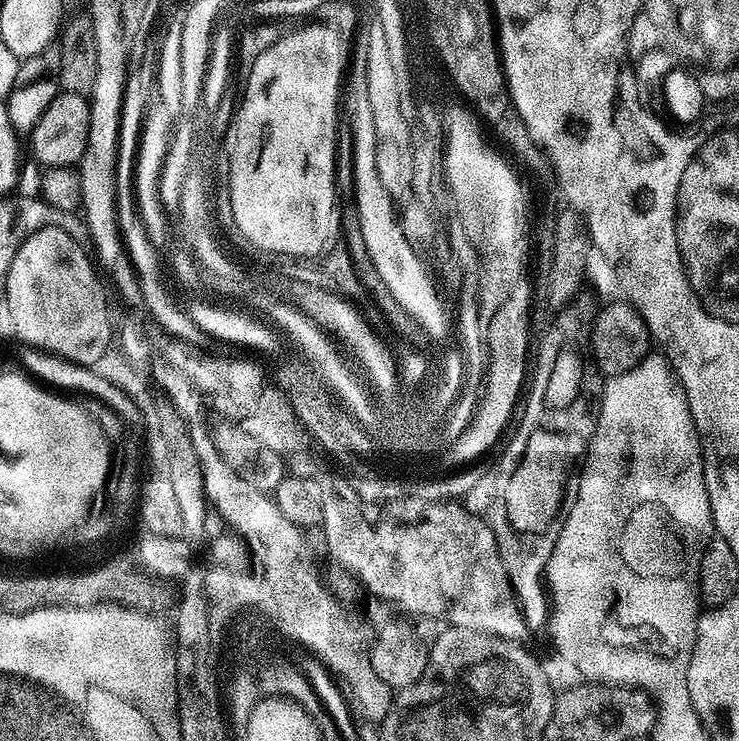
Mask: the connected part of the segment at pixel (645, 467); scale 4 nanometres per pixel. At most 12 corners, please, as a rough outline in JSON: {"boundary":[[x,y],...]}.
{"boundary":[[667,356],[605,383],[547,570],[585,681],[684,702],[714,539]]}

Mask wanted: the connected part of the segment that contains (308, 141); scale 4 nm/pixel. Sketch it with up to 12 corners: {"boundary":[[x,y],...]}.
{"boundary":[[281,35],[234,112],[229,190],[254,246],[313,257],[338,216],[344,44]]}

